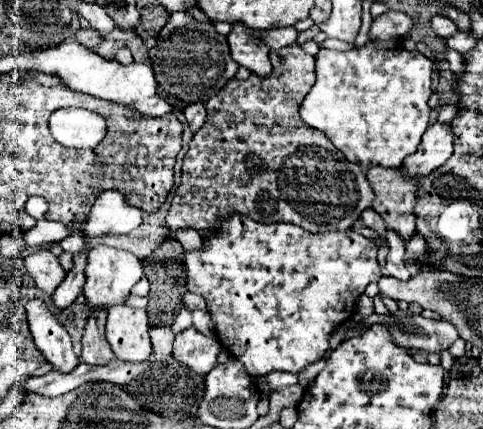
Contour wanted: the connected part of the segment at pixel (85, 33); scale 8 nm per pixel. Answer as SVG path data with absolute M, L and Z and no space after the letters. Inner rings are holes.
M87 28L87 30L79 30L75 36L77 36L87 48L93 48L93 46L97 46L97 44L101 42L101 36L97 36L97 32L91 30L91 28Z

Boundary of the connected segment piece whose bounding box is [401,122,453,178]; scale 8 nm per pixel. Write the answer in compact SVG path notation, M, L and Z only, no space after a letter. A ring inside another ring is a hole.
M431 124L419 144L419 150L413 156L405 158L403 174L407 178L429 176L435 168L447 162L453 154L453 132L449 124Z

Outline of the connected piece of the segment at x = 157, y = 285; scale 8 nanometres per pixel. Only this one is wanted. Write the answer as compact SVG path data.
M145 260L143 270L151 282L151 290L147 294L149 320L153 326L171 326L183 308L181 296L185 294L185 268L177 260Z

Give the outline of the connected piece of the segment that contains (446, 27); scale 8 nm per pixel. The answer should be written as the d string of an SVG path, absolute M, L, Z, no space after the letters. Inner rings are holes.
M433 16L431 24L433 24L433 30L437 32L437 36L441 36L441 38L449 38L457 32L457 26L445 16Z

